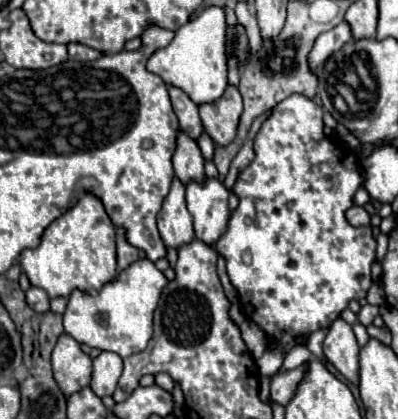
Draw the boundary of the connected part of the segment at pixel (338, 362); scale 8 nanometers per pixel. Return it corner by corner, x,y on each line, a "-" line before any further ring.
335,319
323,341
327,361
353,385
359,385
359,345
351,325

